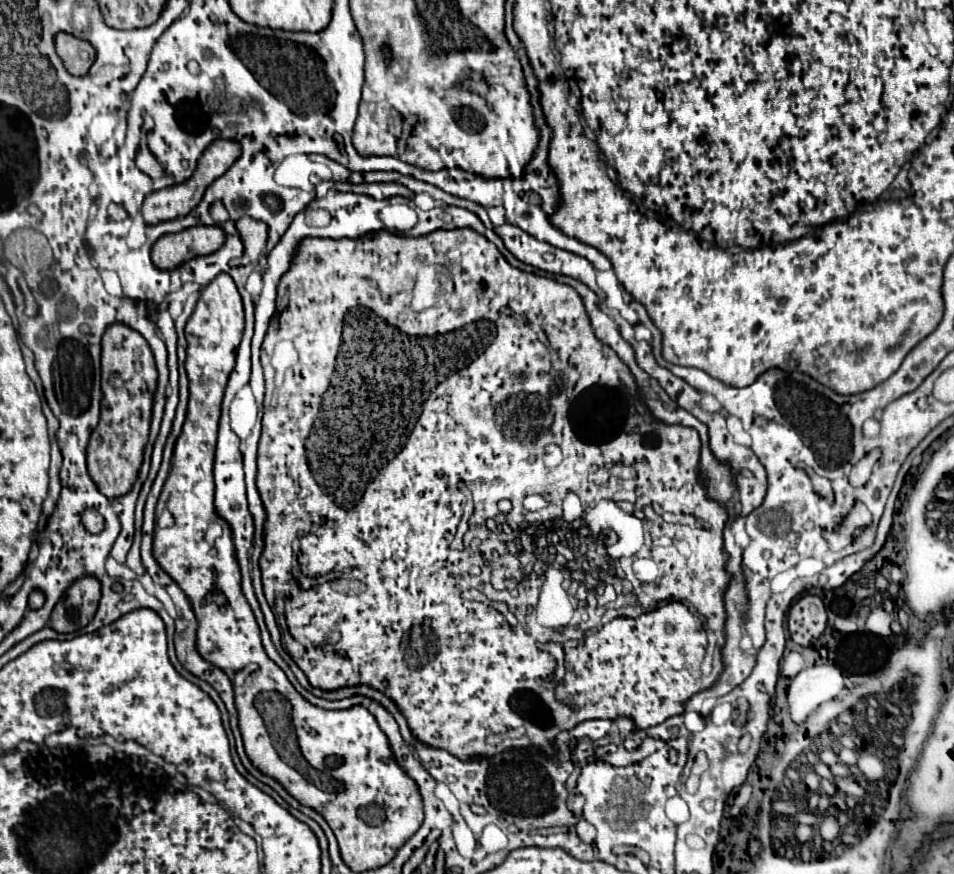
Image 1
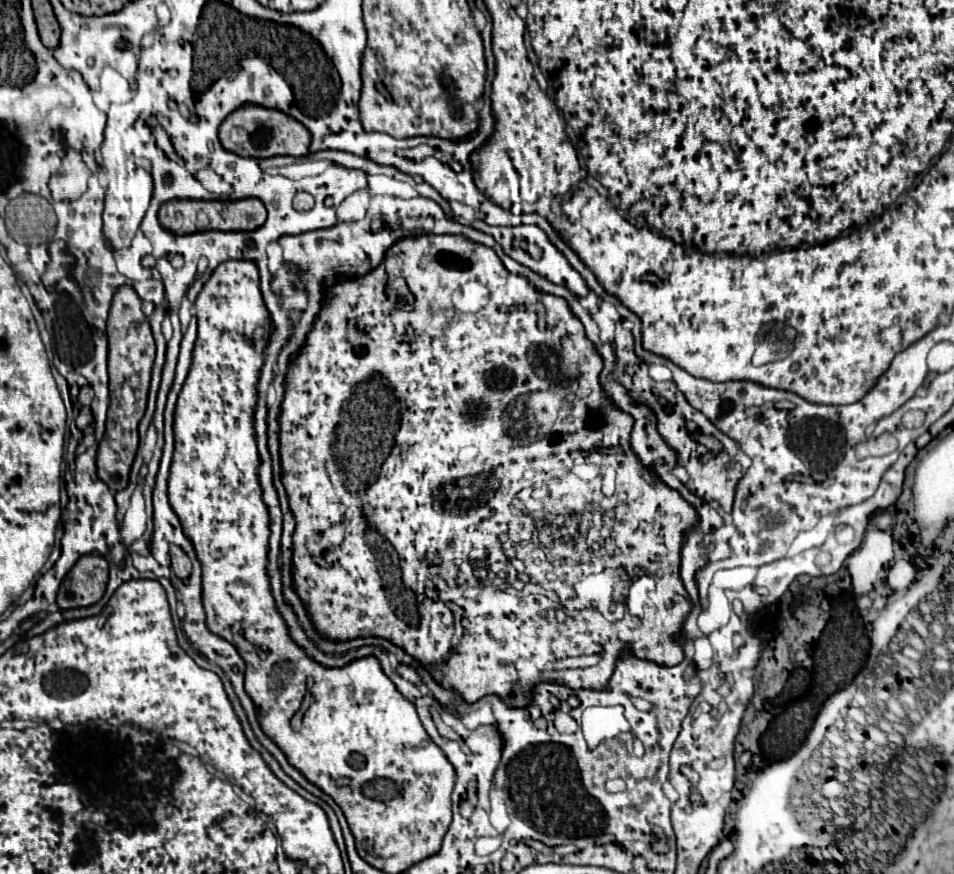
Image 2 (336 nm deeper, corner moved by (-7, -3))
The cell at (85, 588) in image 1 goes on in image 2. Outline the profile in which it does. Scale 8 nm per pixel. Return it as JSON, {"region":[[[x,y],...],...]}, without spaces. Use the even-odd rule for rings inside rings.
{"region":[[[98,554],[82,556],[62,580],[58,590],[58,608],[86,608],[96,604],[106,590],[108,562]]]}

